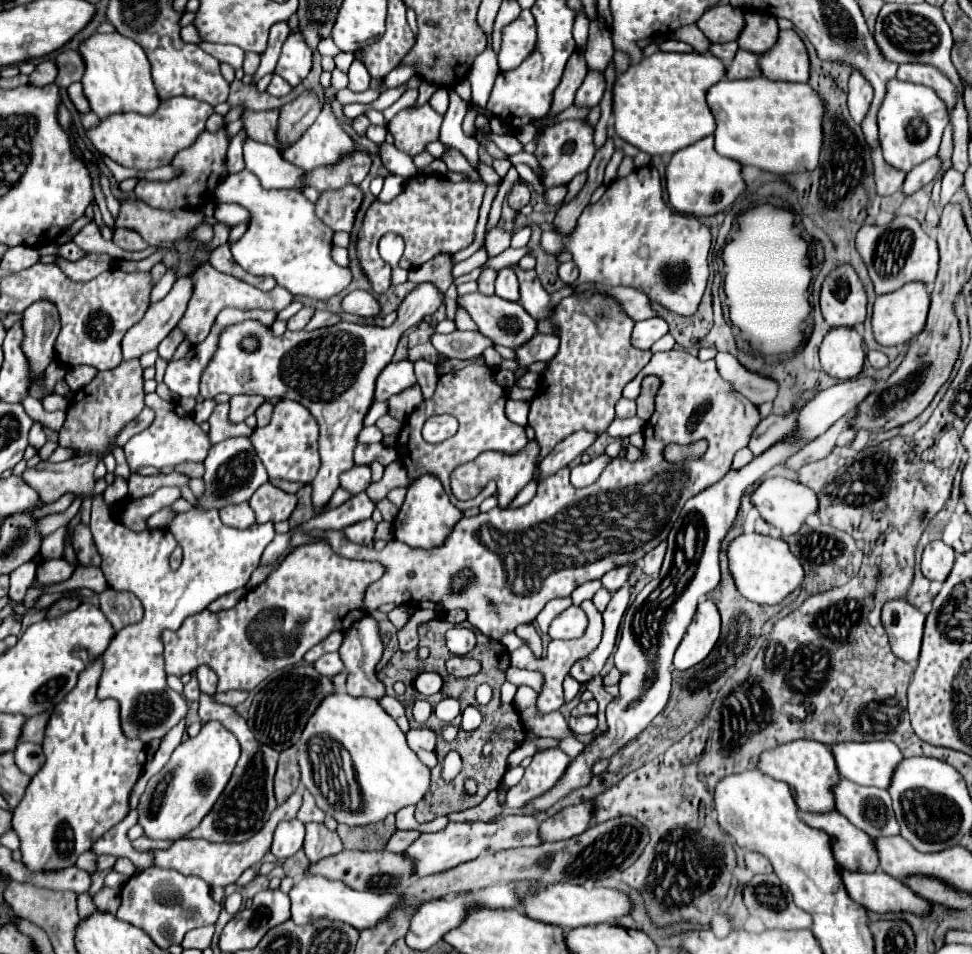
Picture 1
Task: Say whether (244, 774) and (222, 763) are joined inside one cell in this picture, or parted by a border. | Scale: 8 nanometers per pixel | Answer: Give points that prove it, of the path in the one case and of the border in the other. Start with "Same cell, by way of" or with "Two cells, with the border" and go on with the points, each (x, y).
Two cells, with the border (206, 816), (226, 789), (236, 764), (240, 759), (241, 746), (234, 734), (227, 728), (224, 728), (223, 724), (211, 721), (203, 725)

